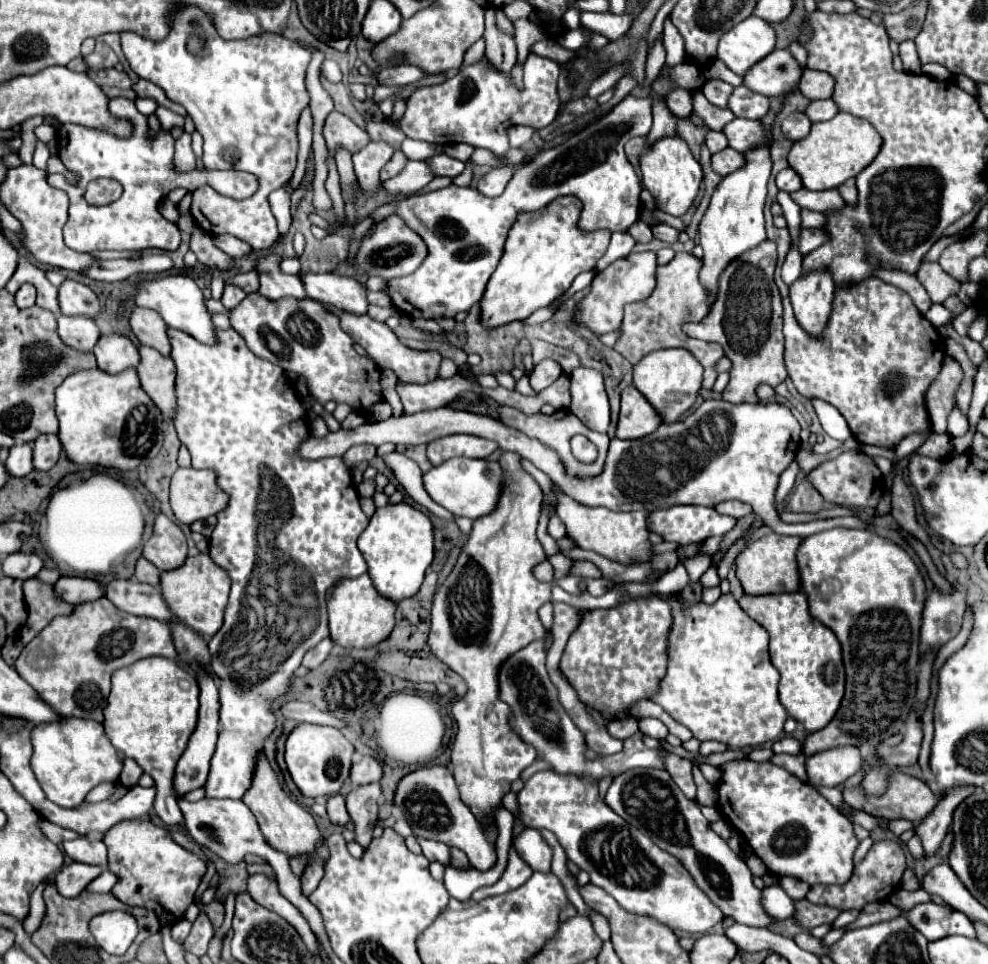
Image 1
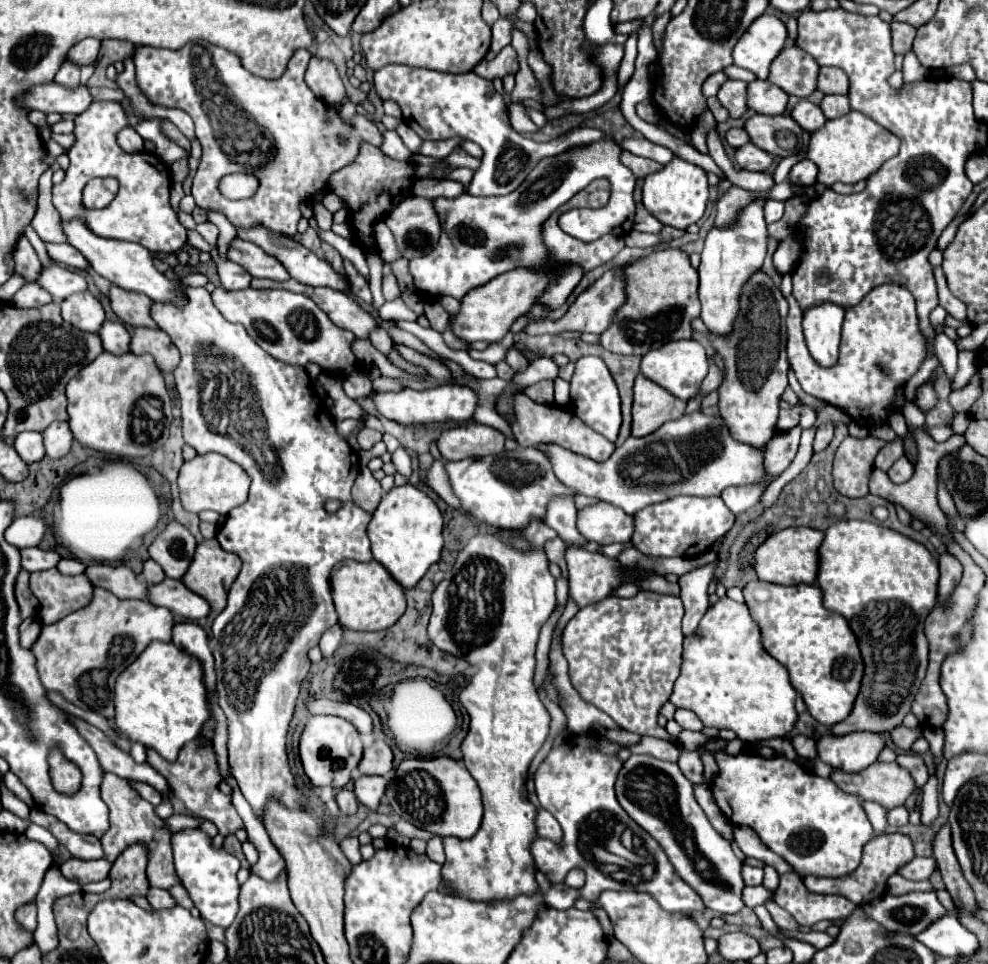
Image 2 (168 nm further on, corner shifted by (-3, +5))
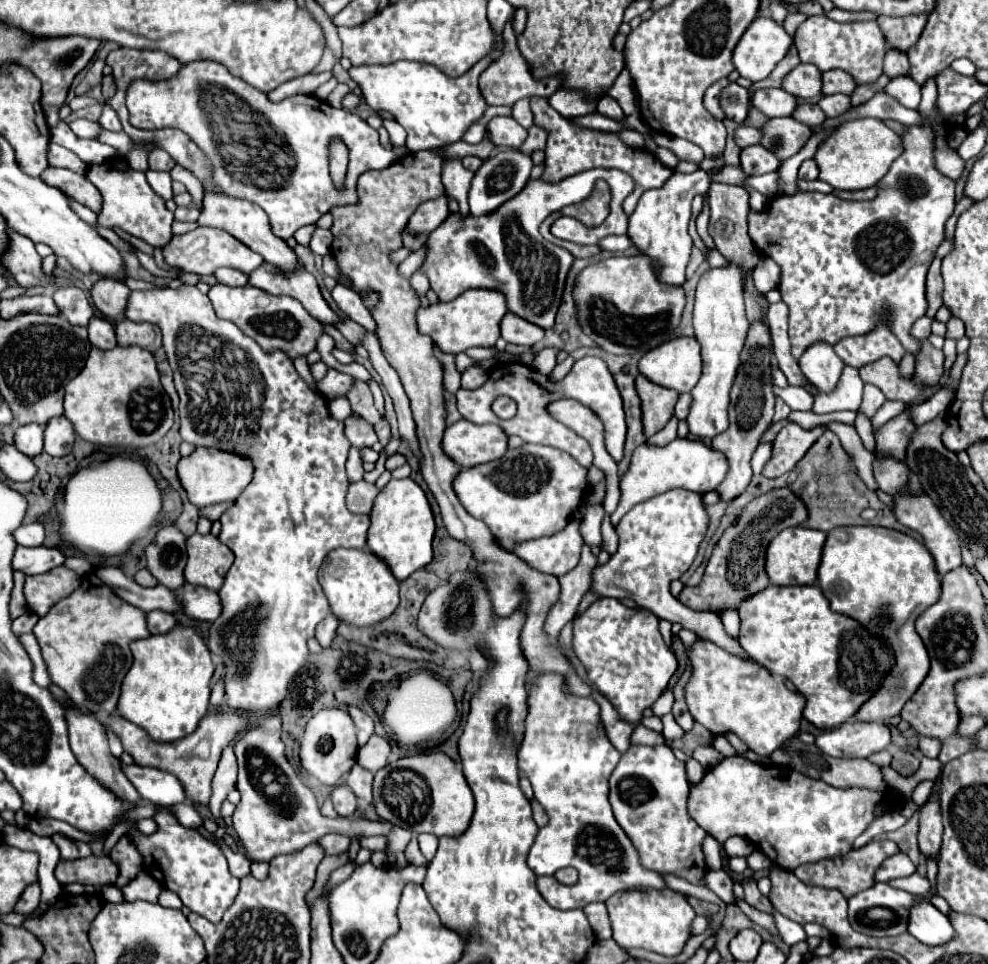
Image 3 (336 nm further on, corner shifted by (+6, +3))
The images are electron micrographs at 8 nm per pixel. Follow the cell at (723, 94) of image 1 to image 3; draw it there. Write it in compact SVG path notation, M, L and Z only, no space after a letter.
M731 83L727 89L723 89L721 97L721 107L725 109L725 115L735 121L743 123L747 117L747 101L749 101L749 91L739 87L737 83Z

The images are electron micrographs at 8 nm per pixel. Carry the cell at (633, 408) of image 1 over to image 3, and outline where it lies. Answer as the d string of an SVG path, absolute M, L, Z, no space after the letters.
M643 375L637 377L637 393L643 401L641 409L643 409L645 435L651 437L657 431L661 431L667 425L667 421L673 417L673 409L679 399L679 393L673 389L661 387Z

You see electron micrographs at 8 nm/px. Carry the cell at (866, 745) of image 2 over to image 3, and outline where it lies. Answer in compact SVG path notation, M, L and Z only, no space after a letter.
M847 721L837 729L821 733L815 743L831 757L869 757L871 753L883 751L891 745L891 731L885 723Z

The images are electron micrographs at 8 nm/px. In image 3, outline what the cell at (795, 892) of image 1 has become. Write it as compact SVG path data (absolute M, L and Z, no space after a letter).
M729 837L723 843L723 849L729 857L747 857L753 851L753 845L747 839L741 839L741 837Z

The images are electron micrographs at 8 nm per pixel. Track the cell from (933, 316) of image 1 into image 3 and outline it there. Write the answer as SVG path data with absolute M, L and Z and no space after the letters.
M929 317L917 319L909 333L911 333L911 337L915 337L915 339L927 339L929 333L931 333L931 319L929 319Z

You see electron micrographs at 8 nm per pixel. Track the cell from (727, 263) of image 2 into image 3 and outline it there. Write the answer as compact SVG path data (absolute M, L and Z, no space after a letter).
M737 265L725 269L709 269L699 285L695 295L695 313L693 313L695 339L701 345L703 355L703 375L691 391L691 407L687 415L689 433L699 439L713 439L729 427L727 407L733 379L737 377L737 367L741 363L741 347L745 345L745 331L749 329L749 319L743 305L743 273Z

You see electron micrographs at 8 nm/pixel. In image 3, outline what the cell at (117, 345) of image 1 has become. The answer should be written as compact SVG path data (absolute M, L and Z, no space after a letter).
M93 317L87 325L89 329L89 341L91 345L99 347L99 349L113 349L117 345L115 341L115 329L109 321L101 319L101 317Z

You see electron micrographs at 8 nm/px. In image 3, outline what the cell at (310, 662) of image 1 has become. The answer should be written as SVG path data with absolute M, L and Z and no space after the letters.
M327 615L327 617L317 625L315 637L317 637L317 641L319 641L321 647L329 647L329 645L331 645L331 641L333 641L333 637L335 637L335 633L337 633L337 625L339 625L339 621L337 621L335 615Z

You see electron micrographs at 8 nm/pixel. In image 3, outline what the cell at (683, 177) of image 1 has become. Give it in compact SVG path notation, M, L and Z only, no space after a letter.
M723 165L719 169L719 173L715 173L715 175L709 175L701 169L697 169L695 173L689 173L689 175L675 171L673 177L665 183L665 187L649 189L643 193L643 197L637 203L637 209L629 217L627 235L633 241L633 245L639 249L639 253L647 255L651 259L659 281L663 281L665 285L683 285L685 283L685 269L687 269L691 249L693 249L693 241L689 235L689 221L692 215L691 199L697 194L708 193L709 185L713 181L745 187L749 191L751 207L755 211L761 211L767 207L767 197L763 193L759 193L757 189L749 187L745 183L745 179L747 179L747 175L743 173L743 169L739 165Z

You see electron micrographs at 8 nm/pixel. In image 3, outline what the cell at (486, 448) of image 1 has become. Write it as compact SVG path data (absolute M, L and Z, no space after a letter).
M459 419L445 429L443 449L455 463L469 469L503 457L507 439L505 431L497 425L475 425L467 419Z

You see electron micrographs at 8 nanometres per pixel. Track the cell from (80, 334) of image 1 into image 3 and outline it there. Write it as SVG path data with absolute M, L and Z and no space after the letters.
M65 287L57 289L53 293L53 299L61 311L63 317L67 317L69 323L87 327L89 319L93 317L93 309L87 301L87 295L79 287Z

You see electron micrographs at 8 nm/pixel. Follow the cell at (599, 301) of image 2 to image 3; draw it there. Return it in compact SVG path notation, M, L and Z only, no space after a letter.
M507 313L505 319L501 321L501 337L513 345L533 347L535 343L539 343L543 339L543 333L545 331L541 327L537 327L525 319L519 319L513 313Z

